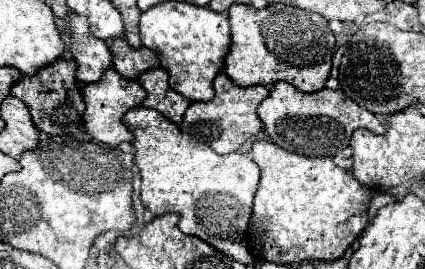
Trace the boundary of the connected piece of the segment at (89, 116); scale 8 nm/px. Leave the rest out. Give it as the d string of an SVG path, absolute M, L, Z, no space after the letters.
M114 68L104 70L102 78L96 84L82 86L82 100L86 102L86 110L82 114L82 120L84 120L86 132L96 142L102 142L102 144L108 144L108 146L118 146L120 142L130 142L132 136L126 130L126 126L122 124L122 116L130 108L140 106L140 102L142 102L144 96L146 96L146 92L142 90L142 86L136 80L122 78Z

